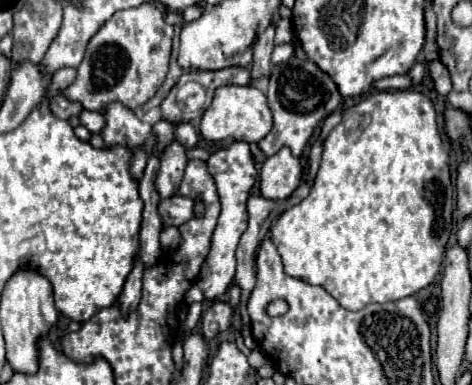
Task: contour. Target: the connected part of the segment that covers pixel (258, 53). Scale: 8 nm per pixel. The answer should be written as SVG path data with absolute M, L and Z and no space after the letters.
M271 22L265 32L261 32L253 44L253 64L251 64L251 74L253 78L269 76L271 72L271 52L273 52L273 42L275 38L275 22Z

